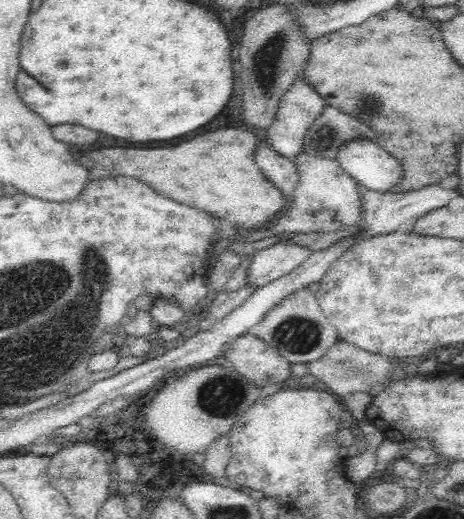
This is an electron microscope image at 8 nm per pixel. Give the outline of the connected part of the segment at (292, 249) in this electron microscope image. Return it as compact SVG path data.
M280 241L257 251L246 271L247 285L262 287L290 271L294 271L313 251L303 245Z

